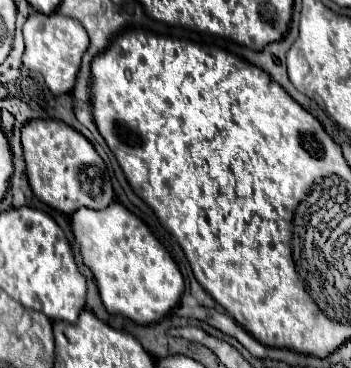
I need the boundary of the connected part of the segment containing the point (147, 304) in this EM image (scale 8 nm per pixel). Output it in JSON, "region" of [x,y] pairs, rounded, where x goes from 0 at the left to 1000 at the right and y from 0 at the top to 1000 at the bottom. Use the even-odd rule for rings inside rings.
{"region":[[[313,552],[302,568],[222,568],[205,584],[205,633],[228,666],[239,715],[256,726],[291,823],[308,851],[336,851],[382,878],[450,878],[524,791],[524,758],[462,660],[353,557]]]}

